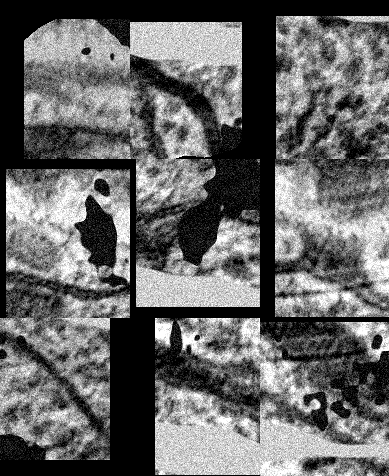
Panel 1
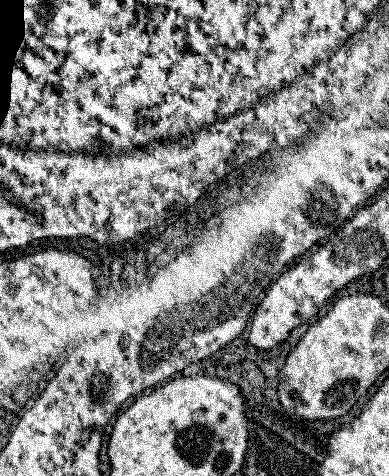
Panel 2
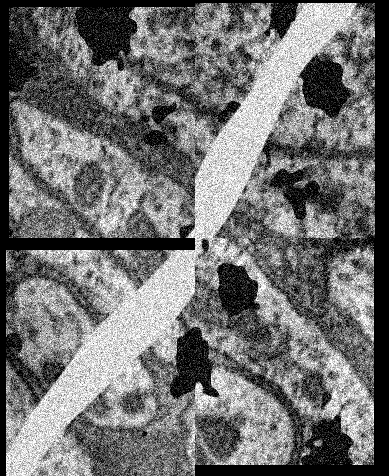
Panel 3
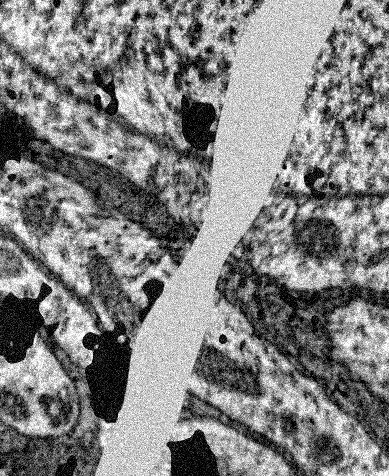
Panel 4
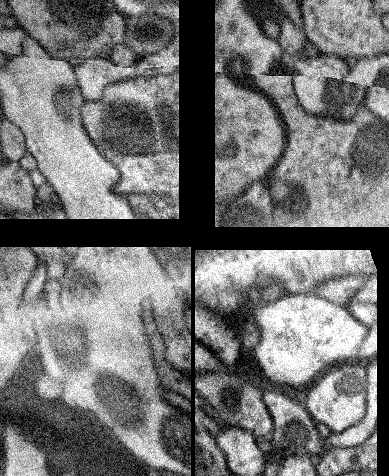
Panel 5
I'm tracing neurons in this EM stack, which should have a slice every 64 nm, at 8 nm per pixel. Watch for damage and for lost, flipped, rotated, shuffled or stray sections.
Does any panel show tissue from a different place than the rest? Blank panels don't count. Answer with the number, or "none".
5

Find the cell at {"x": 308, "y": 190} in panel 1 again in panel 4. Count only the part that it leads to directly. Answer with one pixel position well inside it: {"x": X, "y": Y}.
{"x": 25, "y": 386}

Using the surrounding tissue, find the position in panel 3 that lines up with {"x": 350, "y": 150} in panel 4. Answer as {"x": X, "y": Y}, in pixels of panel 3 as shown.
{"x": 354, "y": 107}

